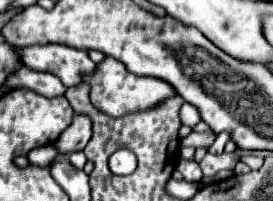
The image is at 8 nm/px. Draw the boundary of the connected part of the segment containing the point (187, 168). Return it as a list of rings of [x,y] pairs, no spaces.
[[[181,159],[181,161],[177,163],[177,169],[181,171],[183,179],[185,179],[185,181],[191,181],[191,183],[199,183],[199,181],[201,181],[201,177],[203,177],[201,167],[199,167],[195,161]]]

